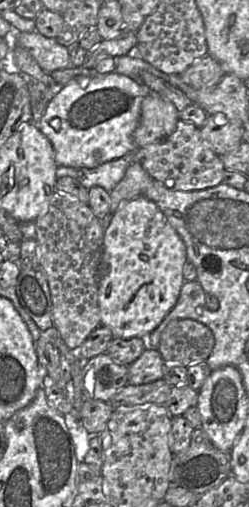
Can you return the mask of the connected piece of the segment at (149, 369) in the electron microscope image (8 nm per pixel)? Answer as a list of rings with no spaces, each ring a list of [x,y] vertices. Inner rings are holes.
[[[147,345],[141,355],[128,366],[128,384],[142,385],[162,379],[164,364],[158,350]]]

